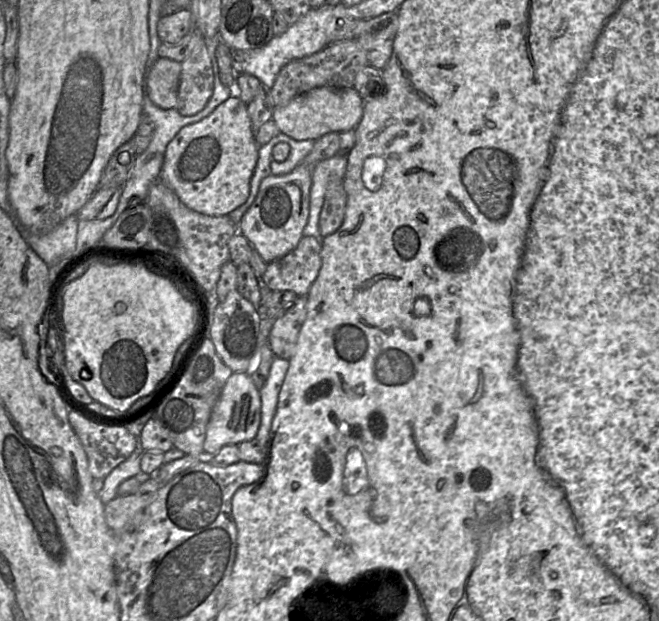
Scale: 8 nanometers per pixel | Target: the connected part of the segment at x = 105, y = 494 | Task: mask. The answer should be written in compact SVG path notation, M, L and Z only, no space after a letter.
M137 440L137 447L131 455L104 478L103 487L99 493L99 498L104 505L118 496L117 489L123 481L134 476L141 476L140 459L143 452Z

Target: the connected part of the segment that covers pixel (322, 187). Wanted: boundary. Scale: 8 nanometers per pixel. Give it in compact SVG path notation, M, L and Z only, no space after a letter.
M335 154L331 158L320 161L312 172L309 197L309 216L303 229L303 236L313 236L322 242L319 231L319 214L324 202L328 183L334 179L343 179L347 167L347 156Z

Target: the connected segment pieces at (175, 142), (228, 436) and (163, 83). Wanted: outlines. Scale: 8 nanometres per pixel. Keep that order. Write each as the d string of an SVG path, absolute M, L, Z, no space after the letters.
M229 97L208 116L179 130L167 145L160 178L191 210L208 216L228 215L249 197L258 149L247 104Z
M233 372L225 382L215 402L206 427L203 451L205 456L215 455L225 445L239 445L256 437L261 421L259 390L244 372Z
M158 57L148 74L146 85L151 101L162 109L176 108L182 63Z

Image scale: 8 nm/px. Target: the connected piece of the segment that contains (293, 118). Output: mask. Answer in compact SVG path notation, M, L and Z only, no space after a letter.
M321 86L291 99L283 106L273 109L272 120L281 133L294 140L317 140L330 132L342 133L355 129L363 113L363 99L353 88Z

